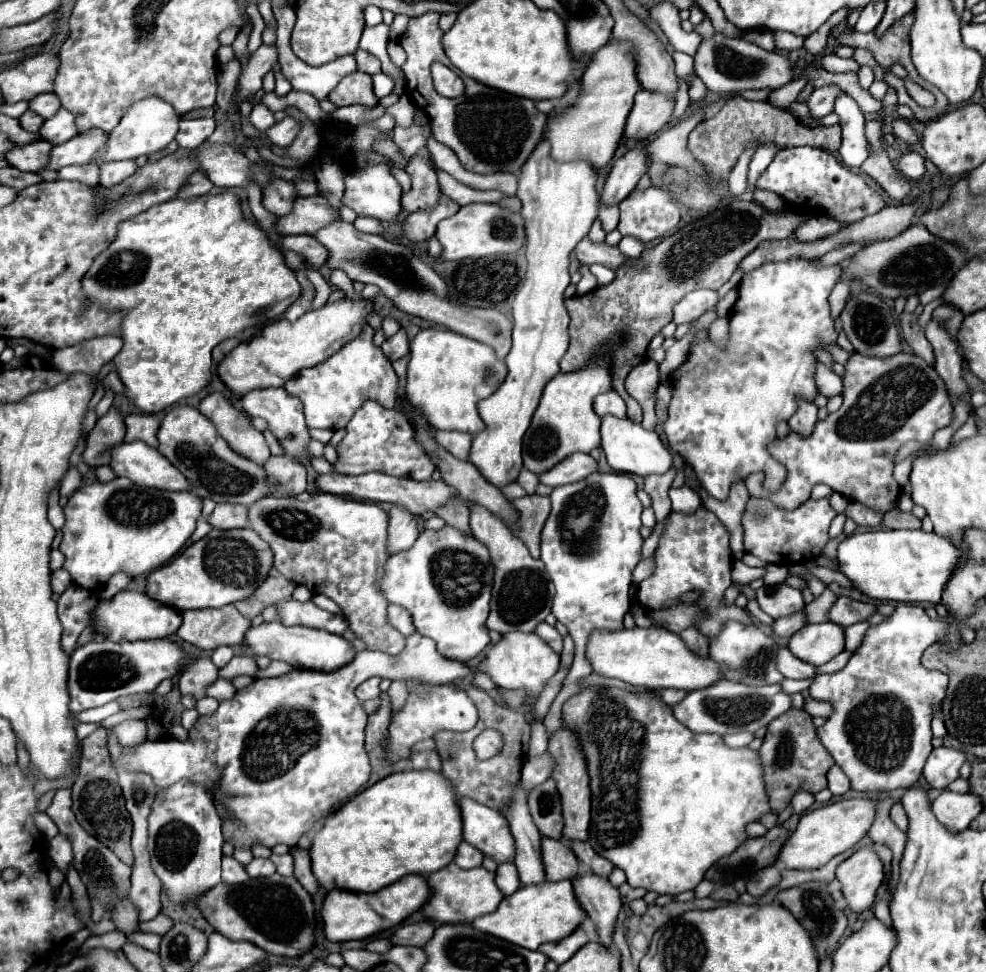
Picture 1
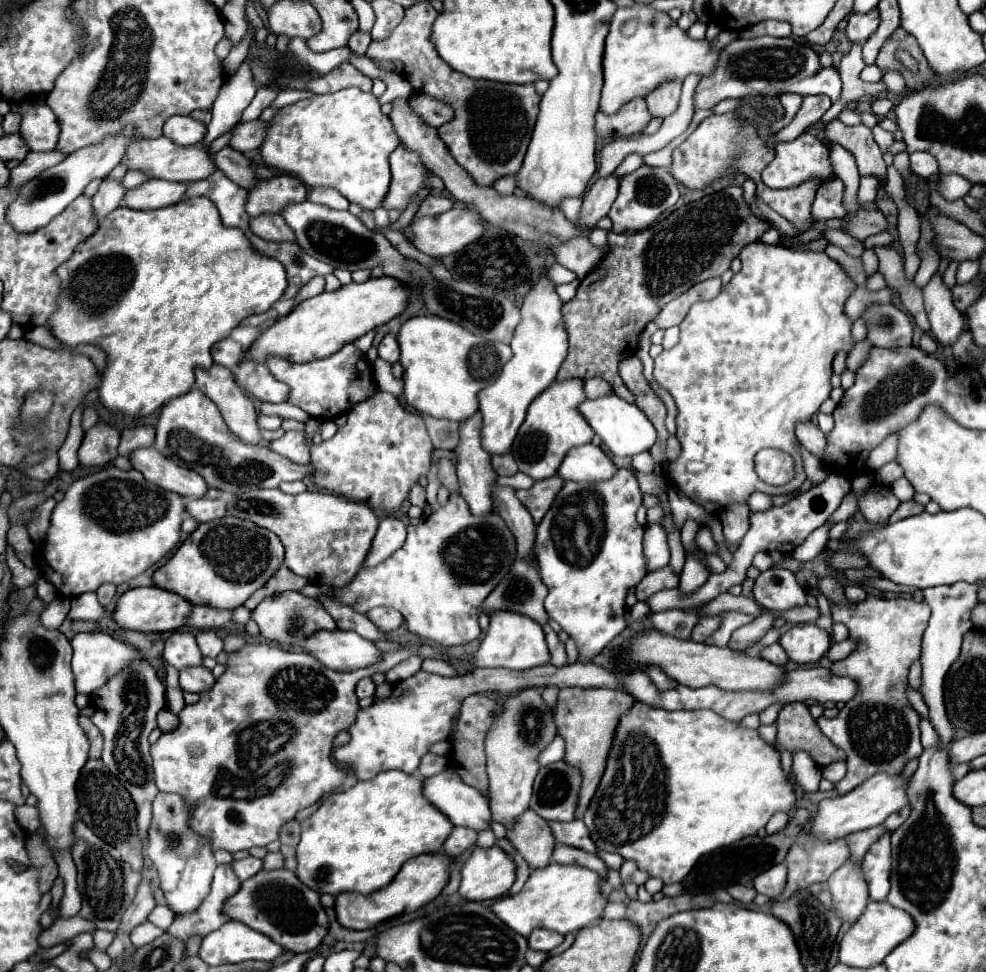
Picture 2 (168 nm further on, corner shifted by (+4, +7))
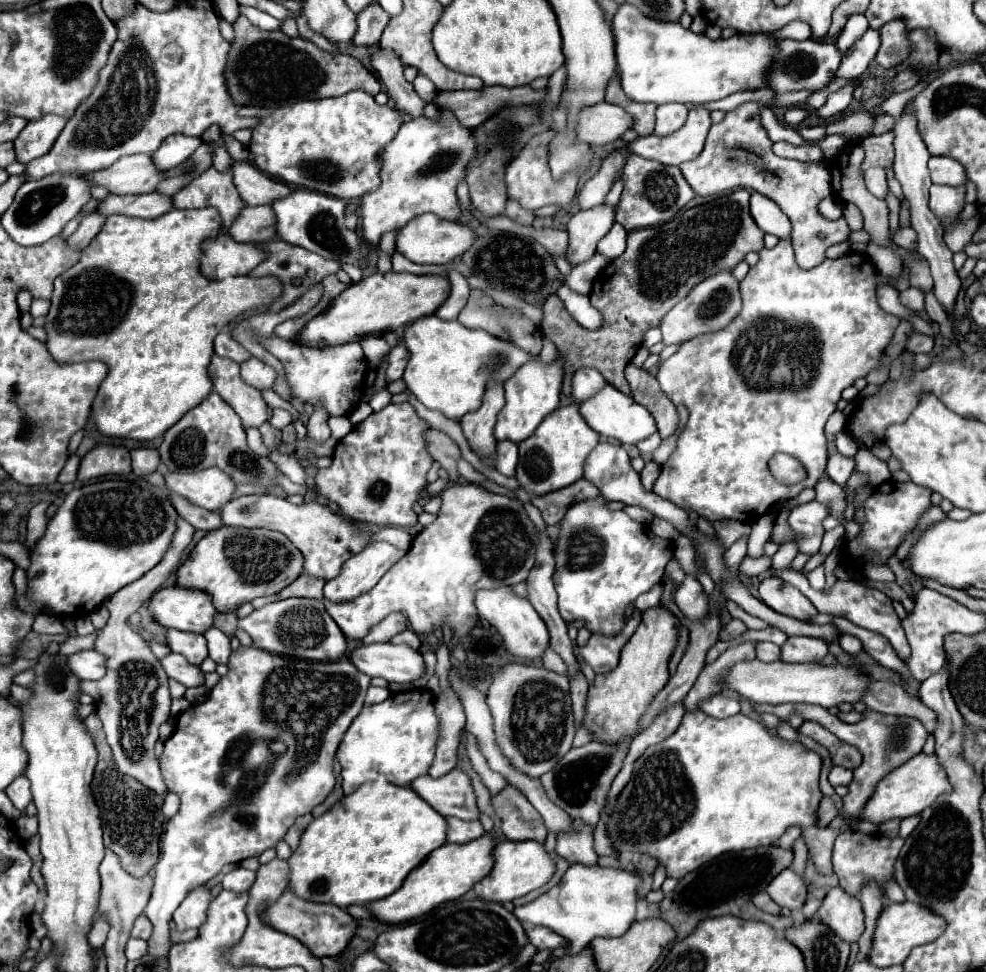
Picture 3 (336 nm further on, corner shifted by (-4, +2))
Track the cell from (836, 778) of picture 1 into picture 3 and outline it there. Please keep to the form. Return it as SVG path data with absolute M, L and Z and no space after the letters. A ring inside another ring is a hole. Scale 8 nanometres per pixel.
M831 767L831 771L829 771L829 783L833 787L837 787L837 785L849 785L851 779L853 779L853 771L849 771L845 767Z

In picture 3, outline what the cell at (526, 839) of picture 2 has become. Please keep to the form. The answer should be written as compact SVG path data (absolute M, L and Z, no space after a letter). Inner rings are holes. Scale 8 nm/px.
M507 785L497 795L491 795L491 807L495 815L501 819L501 831L507 839L537 839L541 843L545 841L547 829L543 825L541 815L513 785Z

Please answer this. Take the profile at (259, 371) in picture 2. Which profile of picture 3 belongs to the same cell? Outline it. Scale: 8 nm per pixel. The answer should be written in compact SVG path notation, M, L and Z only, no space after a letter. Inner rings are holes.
M251 357L251 359L241 363L241 377L243 377L245 383L249 383L249 385L257 387L259 391L263 391L263 389L273 387L277 373L269 365L259 361L257 357Z

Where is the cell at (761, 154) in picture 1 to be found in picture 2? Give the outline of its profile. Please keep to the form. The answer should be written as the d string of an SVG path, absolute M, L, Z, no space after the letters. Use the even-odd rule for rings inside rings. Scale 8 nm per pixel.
M805 96L797 116L791 120L789 126L775 134L775 142L789 142L797 138L807 126L815 124L827 110L831 108L831 100L827 96Z

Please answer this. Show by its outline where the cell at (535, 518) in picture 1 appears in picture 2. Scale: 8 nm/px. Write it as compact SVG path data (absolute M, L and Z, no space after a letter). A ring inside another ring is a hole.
M553 476L553 478L545 478L539 480L533 488L529 490L517 490L517 498L521 500L521 504L529 510L529 514L533 516L533 522L539 524L541 518L545 516L545 512L549 510L557 490L561 488L561 478Z

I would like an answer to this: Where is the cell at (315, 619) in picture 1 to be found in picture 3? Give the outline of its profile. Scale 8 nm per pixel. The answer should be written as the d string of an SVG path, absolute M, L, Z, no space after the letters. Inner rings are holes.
M283 599L263 609L255 609L249 617L237 621L237 627L249 633L253 645L291 659L305 659L305 661L339 661L347 651L347 639L341 635L341 629L329 613L325 611L323 601L313 599Z

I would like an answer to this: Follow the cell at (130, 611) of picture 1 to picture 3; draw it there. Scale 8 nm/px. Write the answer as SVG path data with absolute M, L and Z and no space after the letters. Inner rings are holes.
M179 585L157 591L149 601L149 611L163 627L197 634L213 625L215 615L209 593Z

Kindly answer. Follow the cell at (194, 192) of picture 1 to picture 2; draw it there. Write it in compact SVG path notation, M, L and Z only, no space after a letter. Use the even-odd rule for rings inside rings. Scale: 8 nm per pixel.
M153 178L135 190L127 190L123 198L123 206L133 210L163 208L181 202L185 198L185 192L187 192L185 182L161 182Z

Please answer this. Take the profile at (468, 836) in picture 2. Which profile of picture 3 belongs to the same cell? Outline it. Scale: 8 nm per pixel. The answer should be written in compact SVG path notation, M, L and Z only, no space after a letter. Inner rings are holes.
M447 817L447 825L449 825L447 843L467 843L467 841L473 841L485 833L479 819L463 821L459 817Z

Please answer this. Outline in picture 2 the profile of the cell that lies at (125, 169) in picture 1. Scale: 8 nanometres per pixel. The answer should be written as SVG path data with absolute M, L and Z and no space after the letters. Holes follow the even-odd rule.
M103 178L97 194L93 196L93 210L97 214L97 218L105 218L109 212L113 212L115 208L121 206L121 200L125 196L125 186L121 184L121 180L113 180L113 178Z

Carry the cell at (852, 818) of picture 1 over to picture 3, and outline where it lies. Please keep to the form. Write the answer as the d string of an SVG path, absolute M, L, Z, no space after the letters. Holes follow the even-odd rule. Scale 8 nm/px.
M917 753L915 757L911 757L909 761L905 761L901 767L897 767L895 771L891 771L889 775L885 775L877 787L873 797L867 801L861 819L869 819L871 823L883 823L887 819L899 817L911 817L921 813L923 809L927 809L929 805L935 803L935 799L943 793L949 793L953 787L947 779L945 769L939 765L937 755L925 755L925 753Z

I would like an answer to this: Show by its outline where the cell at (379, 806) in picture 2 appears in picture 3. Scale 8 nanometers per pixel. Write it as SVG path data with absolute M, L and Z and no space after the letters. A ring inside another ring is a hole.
M385 781L361 785L355 793L337 801L327 813L313 819L301 835L299 847L289 857L287 889L299 899L313 903L333 903L347 909L349 905L365 905L395 893L403 879L415 869L431 851L445 845L445 819L409 787L399 787Z

